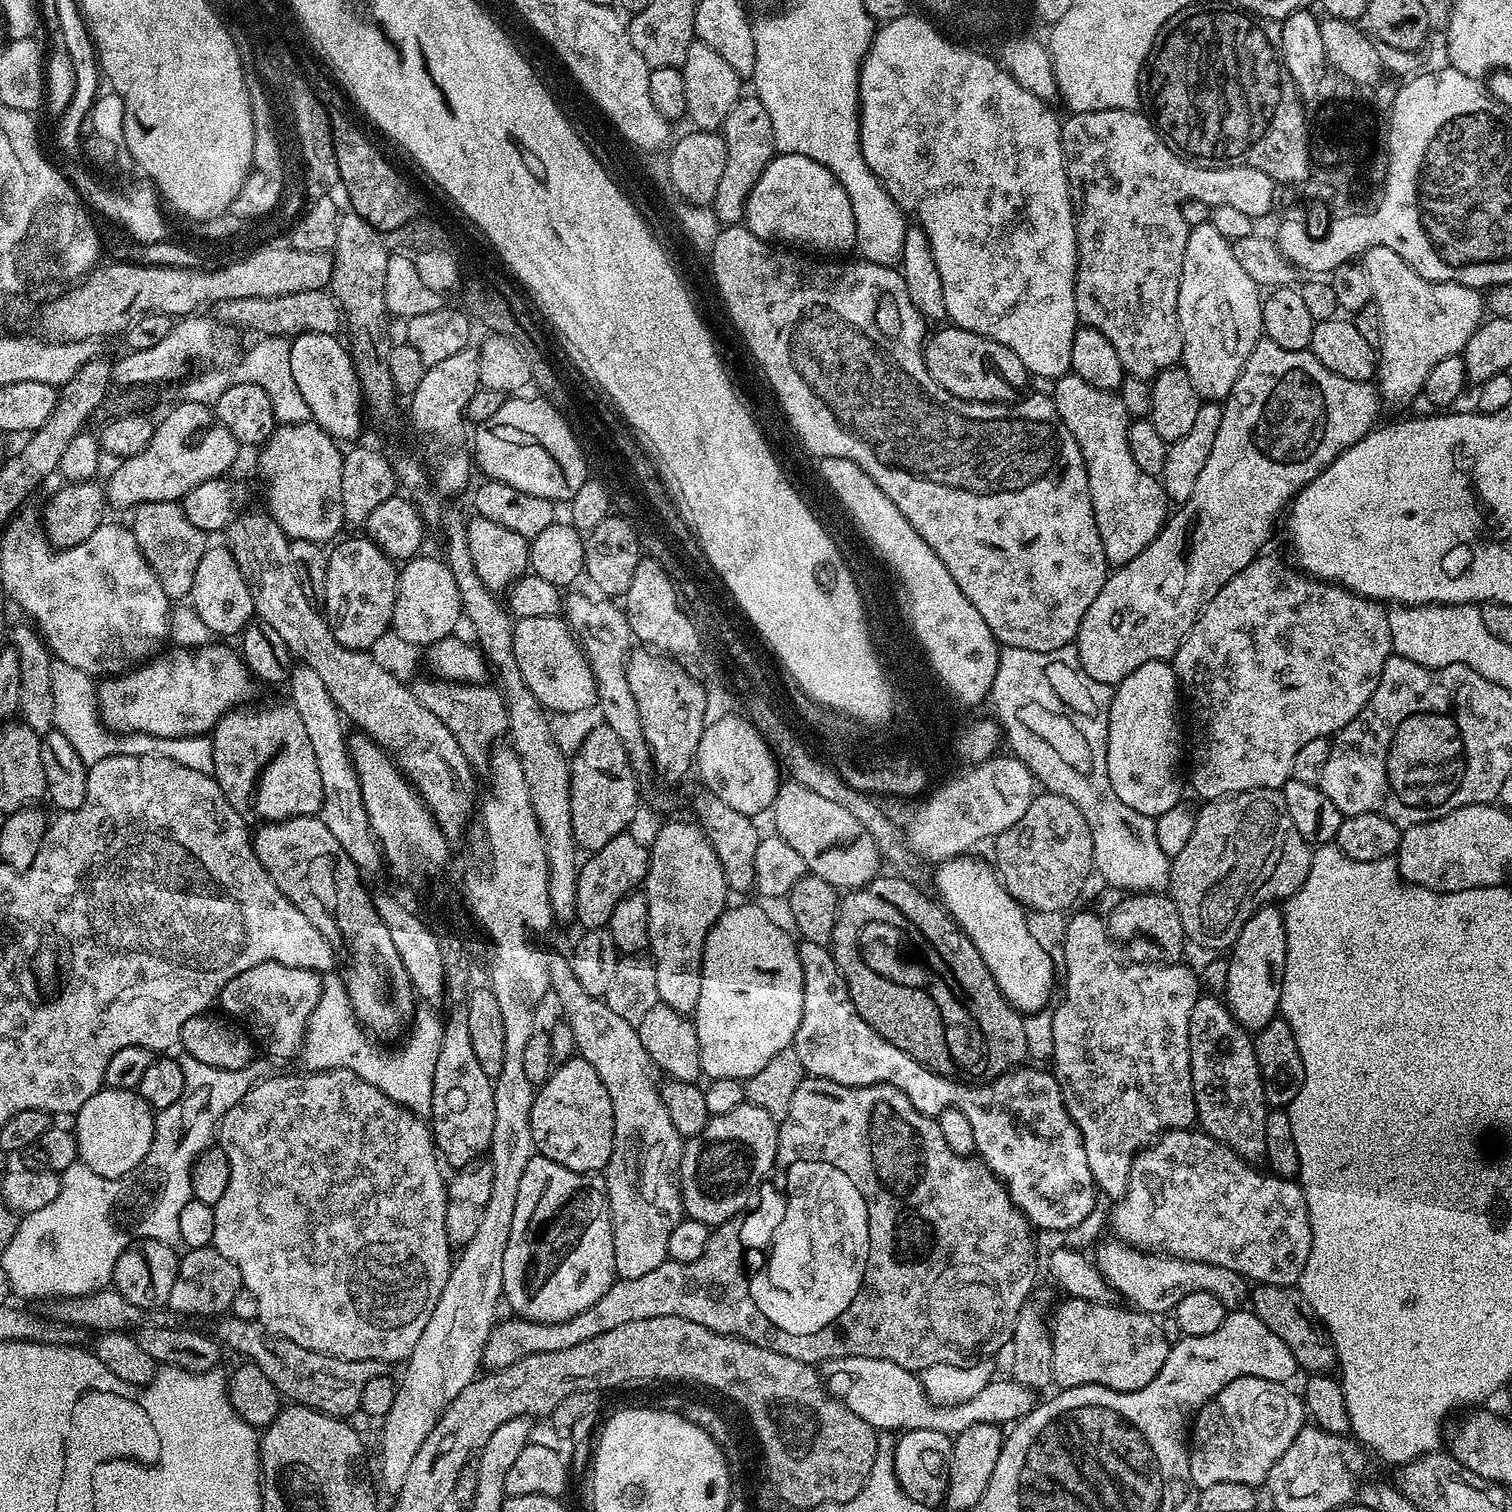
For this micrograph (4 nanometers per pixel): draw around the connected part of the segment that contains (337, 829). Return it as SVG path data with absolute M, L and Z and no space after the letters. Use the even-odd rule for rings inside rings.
M297 663L286 681L287 688L292 695L292 708L298 710L298 718L302 718L302 726L306 726L306 738L310 738L314 759L318 762L318 775L322 778L322 806L318 815L323 820L326 830L330 830L330 834L338 838L338 846L342 846L342 850L350 854L357 868L365 873L376 872L382 868L380 841L372 833L370 818L362 802L360 783L356 778L352 760L348 757L342 713L330 698L322 678L318 678L318 674L310 670L310 666Z

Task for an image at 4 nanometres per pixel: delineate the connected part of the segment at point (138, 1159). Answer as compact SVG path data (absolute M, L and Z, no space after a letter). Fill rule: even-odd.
M101 1087L74 1114L76 1128L76 1154L79 1163L85 1164L102 1178L118 1178L136 1168L146 1158L156 1133L154 1110L141 1098L139 1091L114 1090Z

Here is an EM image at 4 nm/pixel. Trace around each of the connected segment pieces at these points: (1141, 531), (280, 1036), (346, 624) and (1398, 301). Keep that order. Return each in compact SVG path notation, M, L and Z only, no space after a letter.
M1071 374L1061 376L1051 385L1050 395L1066 430L1074 434L1074 442L1082 450L1082 458L1086 466L1086 478L1090 486L1090 502L1094 510L1094 522L1098 526L1098 534L1102 542L1102 550L1106 554L1109 565L1119 566L1130 562L1160 533L1170 515L1170 501L1164 495L1164 485L1159 479L1142 472L1128 441L1130 417L1126 406L1122 406L1122 398L1116 392L1098 390L1098 386L1090 386L1090 382L1082 382L1082 378Z
M267 960L230 978L220 991L218 1004L233 1021L243 1025L261 1053L264 1051L276 1060L295 1061L304 1044L310 1014L318 1006L321 987L321 977L309 968L282 966L276 960Z
M343 540L328 552L322 612L339 644L357 650L372 650L383 638L384 631L389 631L392 622L398 568L372 540Z
M1374 246L1362 257L1366 274L1370 274L1372 299L1382 314L1382 338L1378 345L1378 384L1385 405L1397 404L1407 409L1412 399L1424 391L1424 383L1438 362L1461 355L1486 316L1486 300L1481 289L1462 286L1454 282L1438 282L1422 278L1405 257L1394 254L1390 246Z

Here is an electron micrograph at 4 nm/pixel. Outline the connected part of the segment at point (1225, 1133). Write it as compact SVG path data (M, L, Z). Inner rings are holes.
M1202 994L1194 1002L1194 1010L1190 1010L1190 1078L1196 1103L1196 1118L1203 1131L1235 1150L1242 1159L1260 1162L1266 1157L1266 1117L1270 1105L1264 1100L1256 1045L1248 1029L1233 1018L1227 1003L1219 995L1216 996Z

